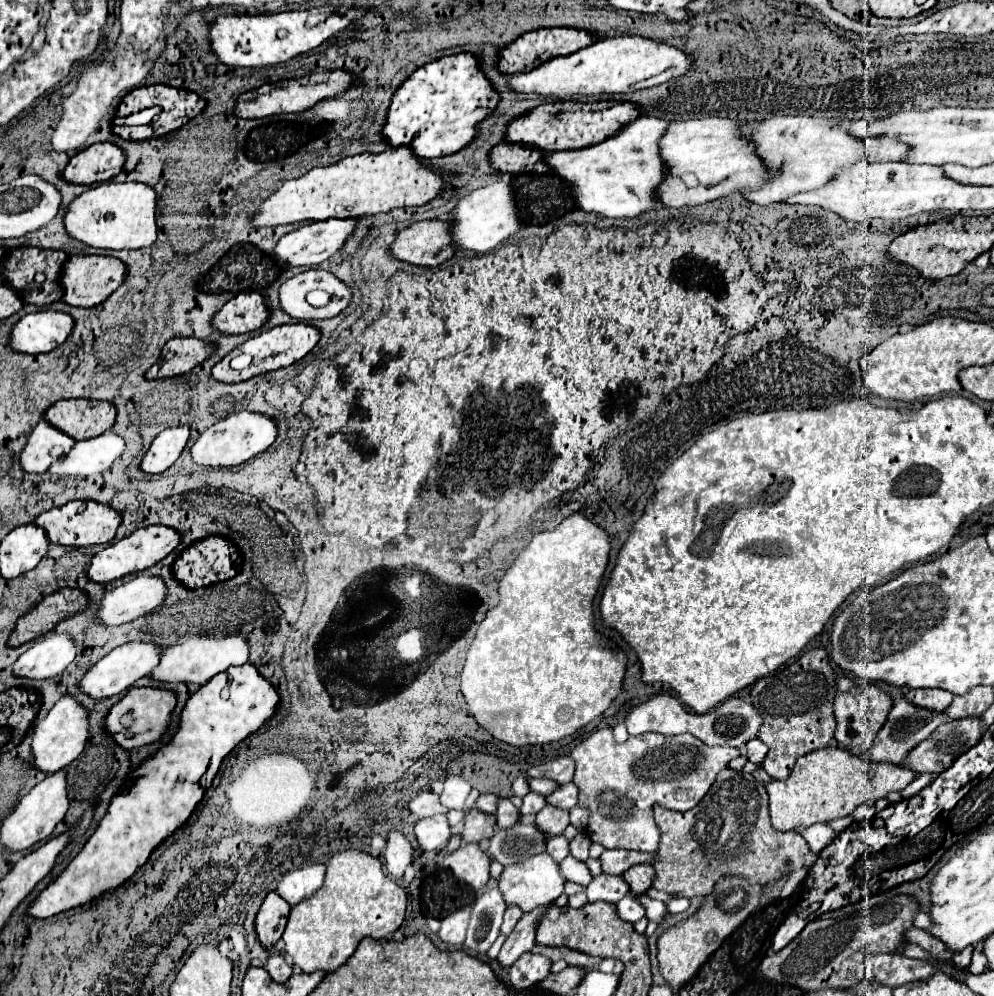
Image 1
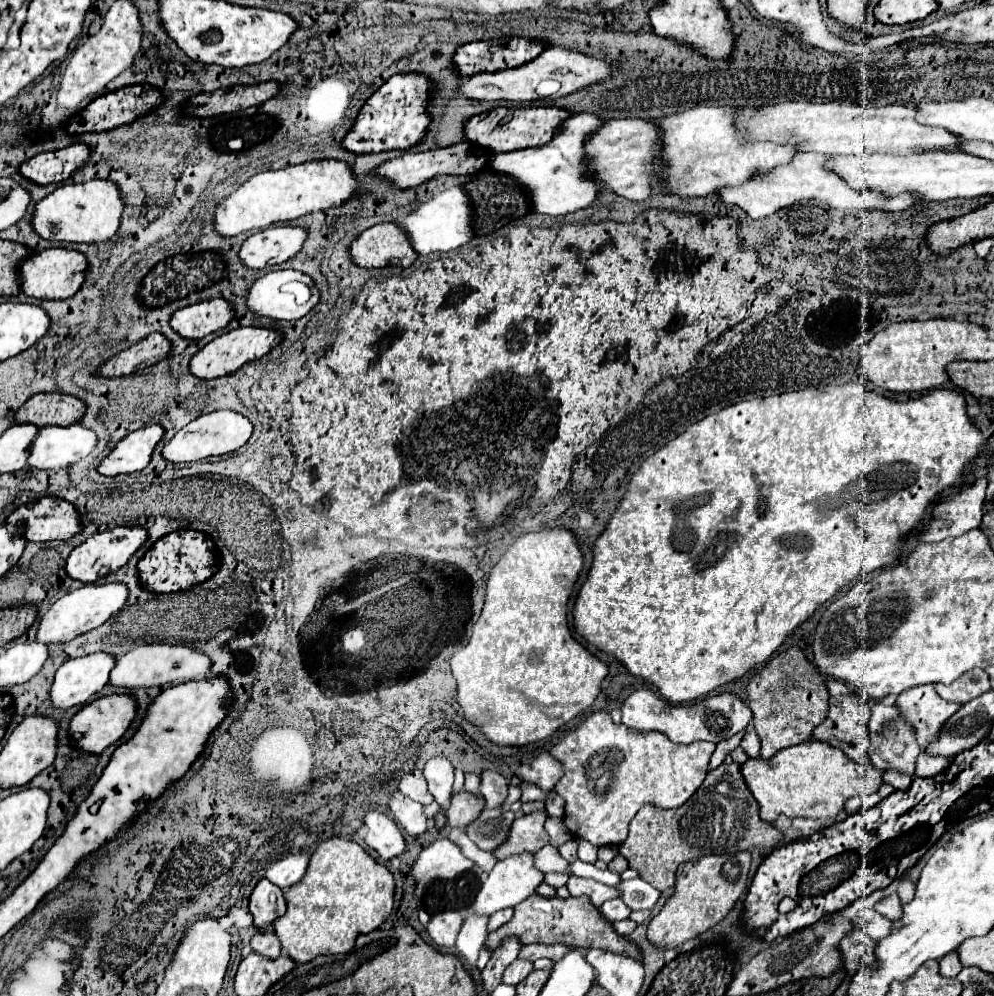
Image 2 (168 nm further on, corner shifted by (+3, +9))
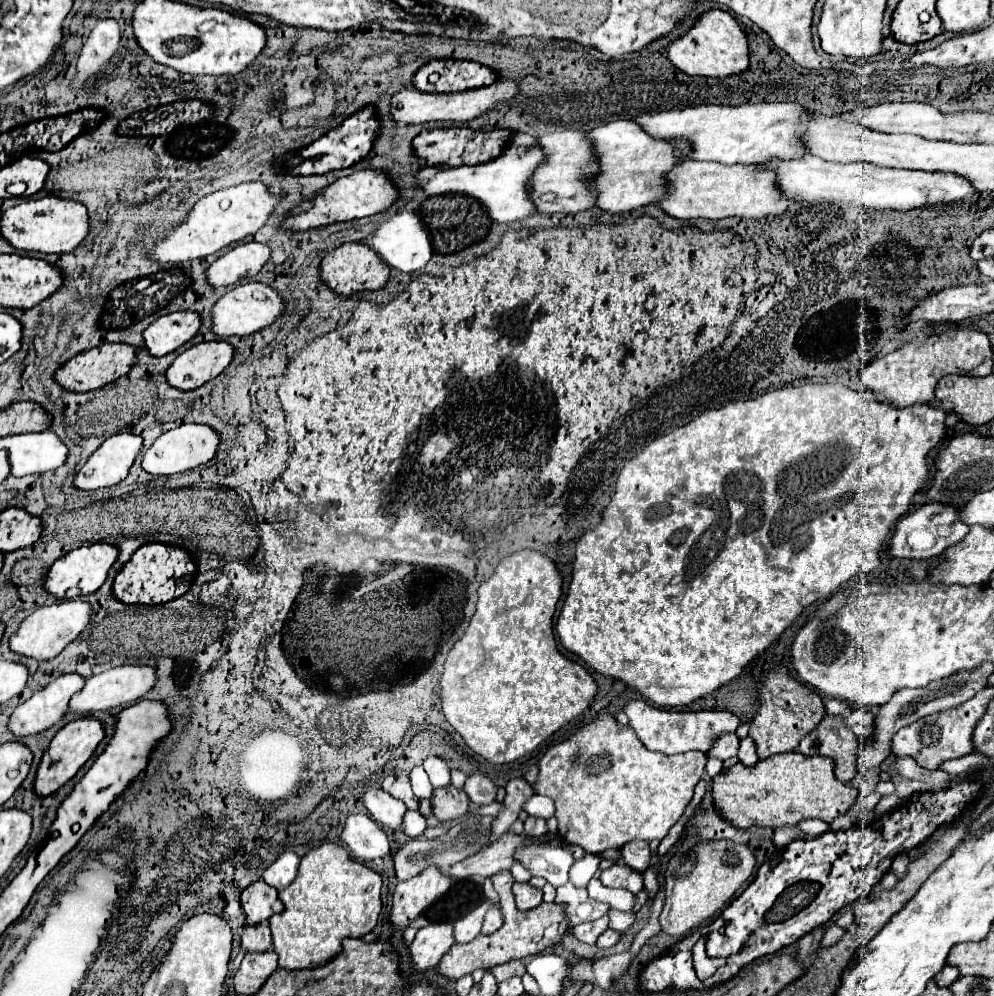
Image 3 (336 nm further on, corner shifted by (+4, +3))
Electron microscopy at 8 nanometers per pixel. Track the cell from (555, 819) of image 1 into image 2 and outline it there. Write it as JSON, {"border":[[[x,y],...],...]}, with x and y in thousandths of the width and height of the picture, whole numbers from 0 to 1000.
{"border":[[[538,814],[538,816],[522,820],[514,830],[510,846],[506,846],[502,852],[496,854],[498,860],[508,862],[512,858],[526,856],[526,854],[538,856],[546,848],[550,848],[552,840],[550,840],[550,834],[546,830],[548,822],[550,822],[550,814]]]}

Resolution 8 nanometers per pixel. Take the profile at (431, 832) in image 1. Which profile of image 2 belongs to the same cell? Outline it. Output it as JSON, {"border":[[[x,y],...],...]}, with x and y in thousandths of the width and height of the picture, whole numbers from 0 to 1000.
{"border":[[[397,796],[391,804],[391,812],[395,814],[401,828],[413,838],[422,840],[432,832],[432,822],[426,816],[426,808],[413,804],[411,800],[405,800],[403,796]]]}

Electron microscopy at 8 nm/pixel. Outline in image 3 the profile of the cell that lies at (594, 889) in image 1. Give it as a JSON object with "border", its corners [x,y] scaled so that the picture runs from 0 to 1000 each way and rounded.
{"border":[[[569,887],[559,893],[557,907],[567,909],[567,919],[573,931],[579,931],[588,925],[600,925],[612,917],[610,907],[594,903],[590,893],[579,893],[575,887]]]}

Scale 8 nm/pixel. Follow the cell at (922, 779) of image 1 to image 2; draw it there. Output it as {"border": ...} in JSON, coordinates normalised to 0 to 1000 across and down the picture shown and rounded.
{"border":[[[927,756],[923,762],[923,772],[919,780],[939,780],[943,776],[947,776],[953,768],[957,766],[957,762],[949,762],[949,760],[937,760]]]}

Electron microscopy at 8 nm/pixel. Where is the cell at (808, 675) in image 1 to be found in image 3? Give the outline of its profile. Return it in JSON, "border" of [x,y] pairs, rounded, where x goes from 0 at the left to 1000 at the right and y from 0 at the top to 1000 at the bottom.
{"border":[[[787,668],[777,674],[765,694],[765,710],[755,724],[755,740],[761,744],[765,762],[799,754],[809,738],[813,738],[829,720],[829,708],[821,694],[813,692],[805,684],[793,678],[793,672]]]}

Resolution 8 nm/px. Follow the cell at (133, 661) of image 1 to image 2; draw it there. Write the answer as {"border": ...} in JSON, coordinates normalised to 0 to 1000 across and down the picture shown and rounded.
{"border":[[[106,654],[65,664],[55,676],[51,706],[59,712],[84,708],[90,700],[108,688],[110,674],[116,664],[118,660]]]}

